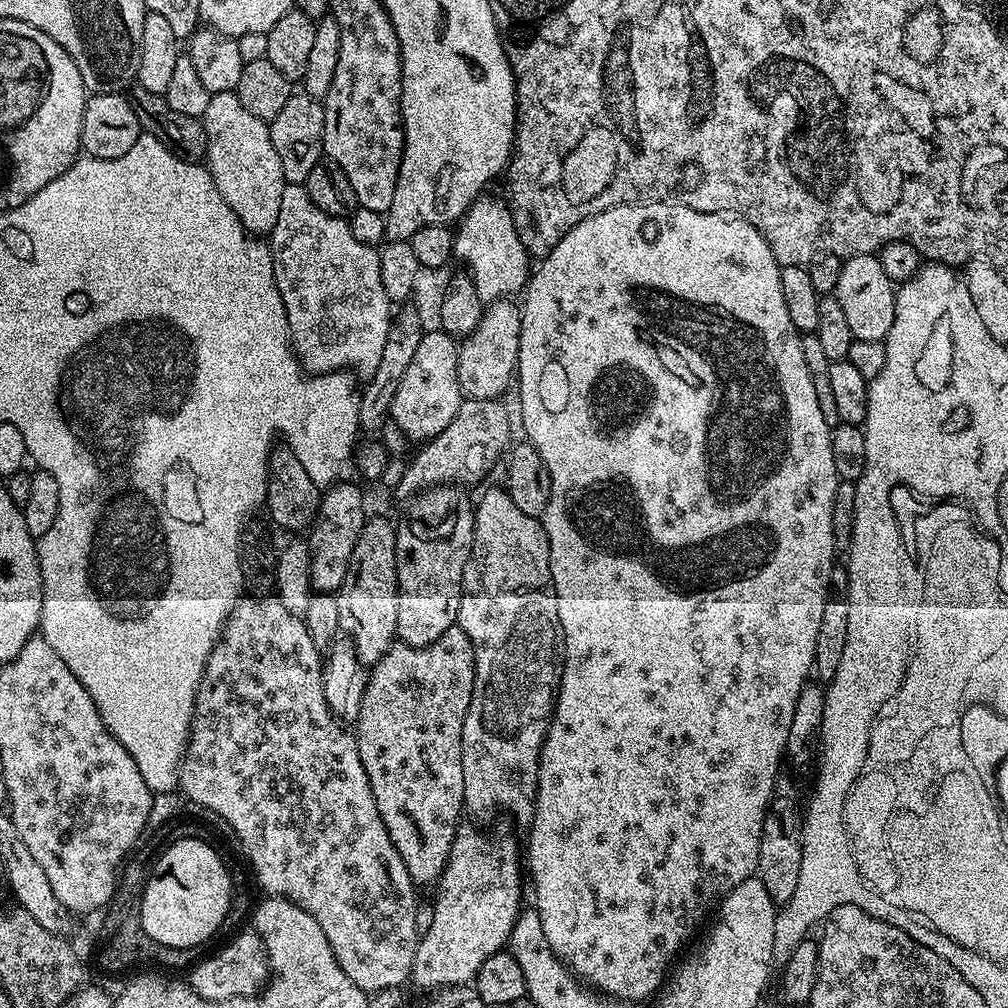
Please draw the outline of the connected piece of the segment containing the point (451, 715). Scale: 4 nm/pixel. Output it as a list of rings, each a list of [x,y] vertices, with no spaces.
[[[453,626],[425,648],[393,643],[392,649],[368,672],[368,685],[362,694],[362,706],[354,722],[356,749],[362,758],[378,814],[398,850],[413,885],[435,885],[450,854],[450,846],[461,823],[464,806],[462,778],[462,726],[474,690],[476,663],[474,646],[458,626]]]

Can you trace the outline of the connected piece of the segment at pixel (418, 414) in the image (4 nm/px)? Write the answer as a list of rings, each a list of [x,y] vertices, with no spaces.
[[[443,330],[435,331],[425,331],[422,342],[418,342],[418,350],[414,350],[414,358],[410,358],[410,366],[406,366],[406,374],[402,374],[402,382],[398,382],[398,390],[392,399],[390,420],[412,442],[434,439],[450,425],[462,401],[458,382],[457,341]]]

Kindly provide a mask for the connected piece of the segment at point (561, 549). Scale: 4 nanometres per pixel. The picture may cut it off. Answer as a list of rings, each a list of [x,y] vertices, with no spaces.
[[[679,202],[619,204],[606,209],[602,214],[594,214],[578,222],[578,226],[567,232],[558,246],[554,246],[554,250],[550,250],[539,264],[540,269],[531,273],[522,292],[524,302],[522,301],[520,308],[521,334],[516,372],[518,380],[520,378],[520,420],[524,423],[523,435],[537,448],[549,472],[549,501],[546,503],[542,523],[550,550],[551,583],[556,591],[558,618],[564,631],[564,669],[560,675],[560,689],[556,692],[556,706],[548,722],[548,737],[540,751],[536,807],[531,825],[527,829],[526,872],[530,877],[531,891],[532,888],[536,891],[534,907],[538,918],[542,918],[542,934],[546,934],[546,942],[550,942],[550,950],[554,950],[554,954],[571,968],[573,976],[583,981],[589,989],[613,1000],[635,1002],[646,999],[648,995],[651,997],[665,983],[672,955],[683,946],[684,939],[695,930],[696,923],[708,911],[711,913],[734,890],[734,886],[753,876],[758,866],[758,842],[762,838],[764,813],[768,810],[772,792],[776,788],[776,777],[781,771],[780,760],[782,762],[785,759],[787,735],[790,734],[790,722],[793,721],[798,694],[803,690],[816,662],[814,650],[818,642],[818,625],[822,623],[822,609],[826,607],[828,589],[832,586],[832,563],[838,555],[836,539],[832,533],[834,494],[838,483],[832,453],[832,429],[826,426],[826,418],[822,418],[818,394],[814,394],[812,375],[810,370],[806,370],[806,358],[802,358],[801,333],[797,332],[794,322],[790,322],[786,298],[782,298],[782,266],[774,258],[766,238],[762,238],[762,234],[747,220],[718,212],[699,212]]]

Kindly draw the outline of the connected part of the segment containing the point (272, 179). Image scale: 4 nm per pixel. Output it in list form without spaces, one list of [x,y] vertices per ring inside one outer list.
[[[235,91],[212,94],[202,119],[208,139],[206,167],[218,186],[218,194],[222,194],[226,206],[238,214],[249,234],[271,233],[278,222],[278,210],[282,210],[282,190],[286,181],[282,162],[278,162],[278,150],[274,150],[270,138],[269,125],[250,114]]]

